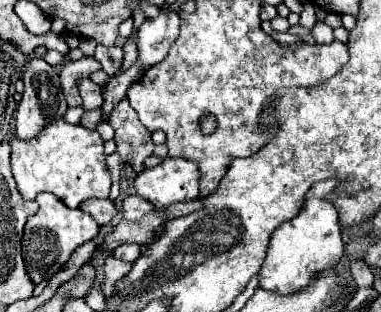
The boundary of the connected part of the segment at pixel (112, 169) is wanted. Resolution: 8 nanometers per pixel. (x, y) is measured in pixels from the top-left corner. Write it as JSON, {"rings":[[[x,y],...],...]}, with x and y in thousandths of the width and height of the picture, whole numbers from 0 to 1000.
{"rings":[[[289,494],[278,506],[278,526],[283,526],[283,551],[294,564],[294,615],[289,615],[289,641],[304,641],[310,635],[310,603],[315,603],[315,513],[310,513],[310,494]]]}

